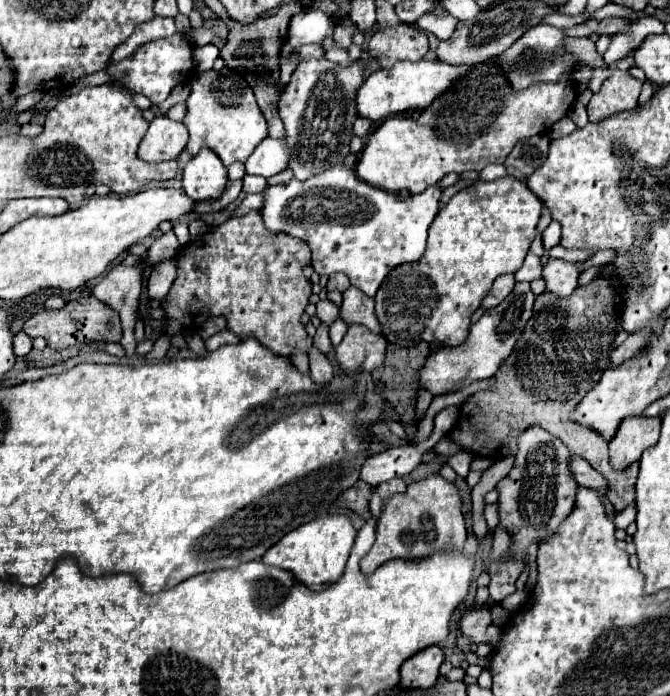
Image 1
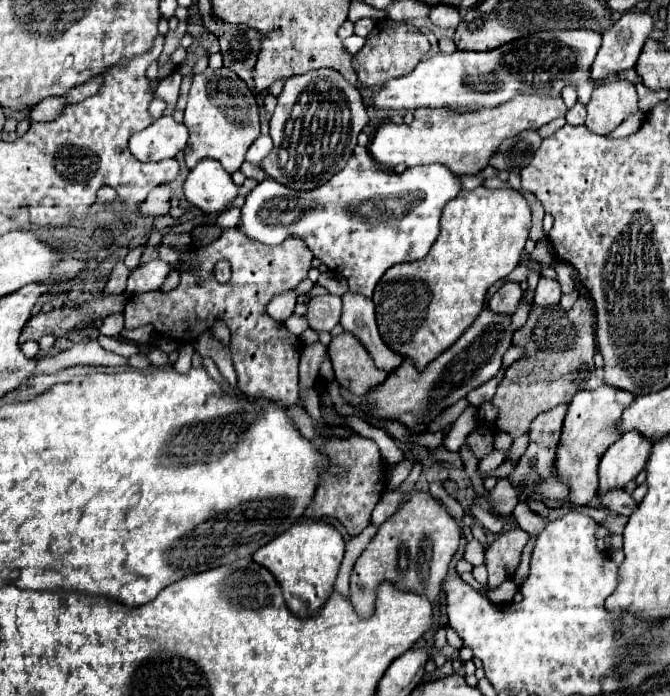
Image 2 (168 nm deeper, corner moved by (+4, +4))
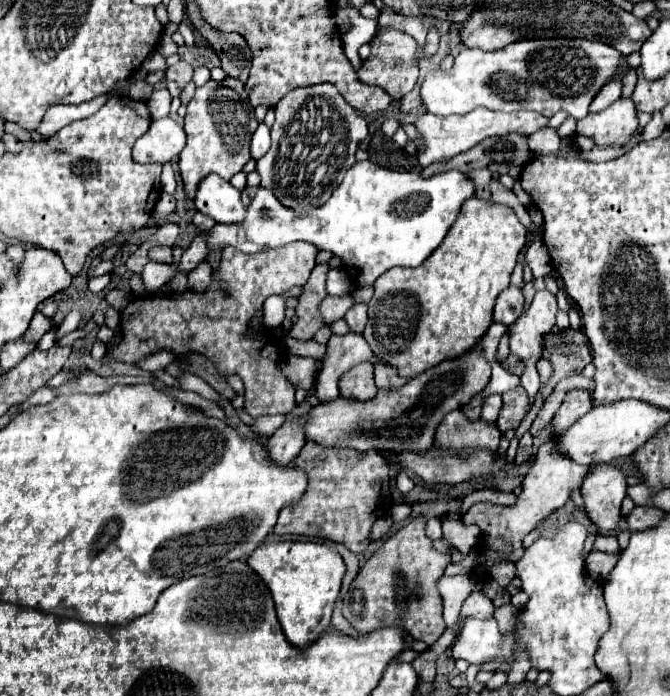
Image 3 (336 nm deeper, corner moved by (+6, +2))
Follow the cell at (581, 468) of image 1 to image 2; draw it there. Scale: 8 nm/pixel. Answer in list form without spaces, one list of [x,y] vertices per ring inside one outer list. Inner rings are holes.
[[[608,491],[608,495],[602,497],[602,505],[606,509],[610,509],[612,513],[618,513],[618,515],[626,515],[630,517],[636,509],[638,509],[638,503],[632,499],[632,495],[628,495],[626,491]]]

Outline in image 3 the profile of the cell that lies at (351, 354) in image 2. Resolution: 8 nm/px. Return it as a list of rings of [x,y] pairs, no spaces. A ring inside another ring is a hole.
[[[360,363],[354,365],[348,373],[344,373],[338,381],[340,395],[342,397],[352,397],[352,399],[372,399],[378,391],[372,375],[372,363]]]

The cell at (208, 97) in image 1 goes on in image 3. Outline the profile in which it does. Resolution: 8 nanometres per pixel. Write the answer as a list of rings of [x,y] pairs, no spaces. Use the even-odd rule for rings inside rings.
[[[226,79],[224,83],[208,81],[206,85],[196,89],[194,99],[188,103],[188,113],[184,117],[184,131],[188,135],[188,143],[180,153],[180,175],[184,181],[186,195],[192,199],[198,183],[210,175],[218,173],[224,179],[230,179],[238,171],[242,171],[244,163],[250,159],[250,139],[258,127],[254,117],[254,107],[244,93],[244,85],[234,79]]]

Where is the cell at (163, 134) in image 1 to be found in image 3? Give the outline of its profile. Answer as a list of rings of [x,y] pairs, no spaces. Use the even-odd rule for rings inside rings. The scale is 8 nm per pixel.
[[[164,117],[150,123],[150,129],[134,143],[132,157],[136,163],[168,163],[180,155],[184,145],[184,127],[176,119]]]

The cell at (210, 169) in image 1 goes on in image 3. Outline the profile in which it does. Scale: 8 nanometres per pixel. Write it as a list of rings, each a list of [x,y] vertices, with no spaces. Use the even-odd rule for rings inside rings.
[[[210,173],[206,179],[202,179],[194,197],[194,205],[200,213],[212,217],[216,223],[240,223],[246,213],[240,191],[216,173]]]

